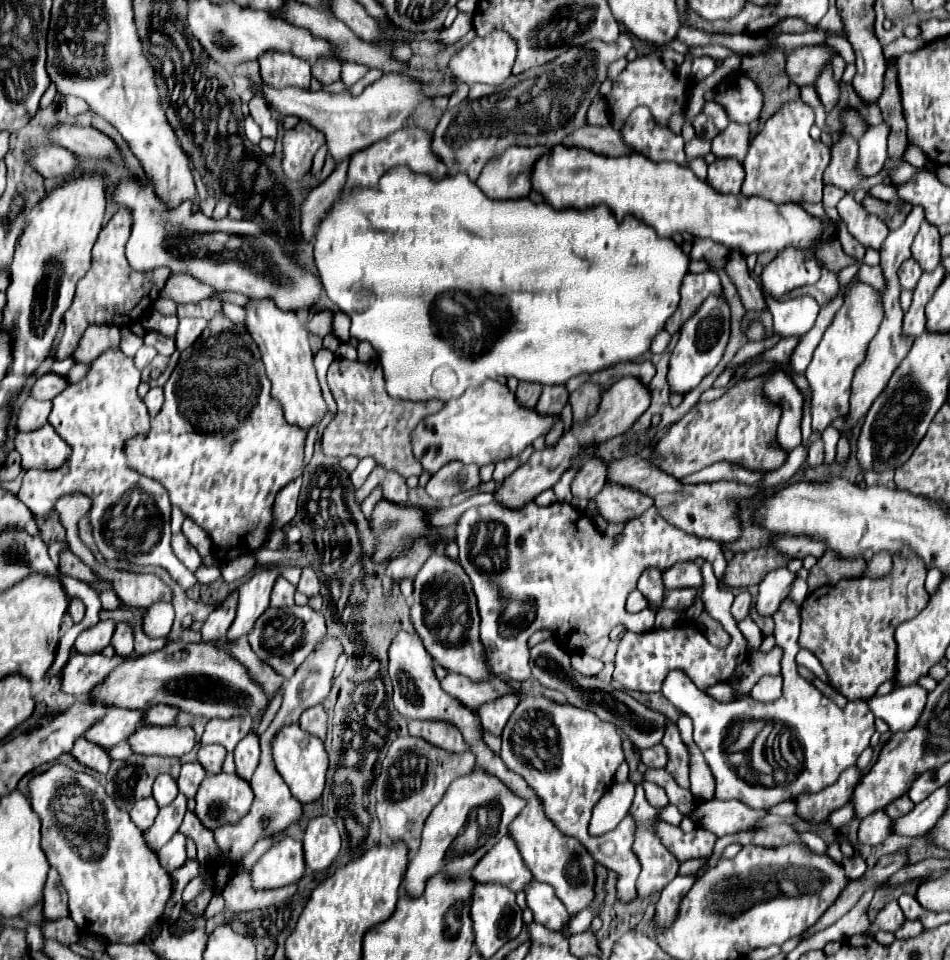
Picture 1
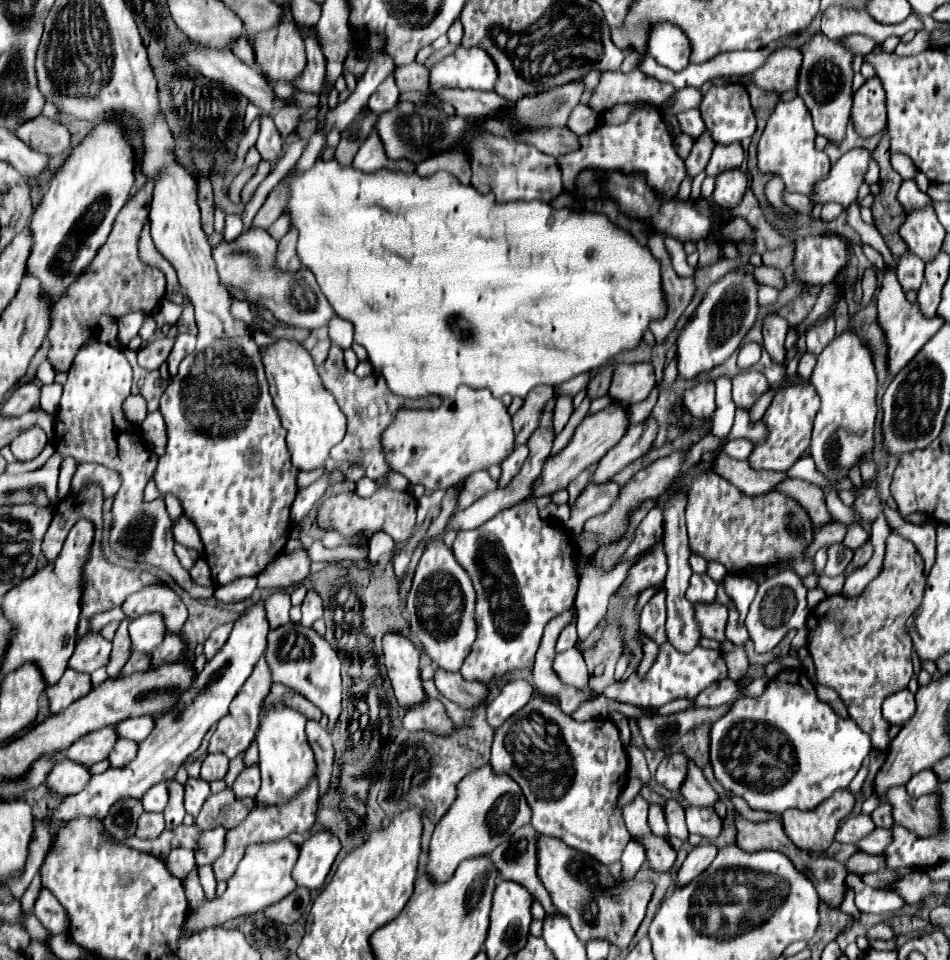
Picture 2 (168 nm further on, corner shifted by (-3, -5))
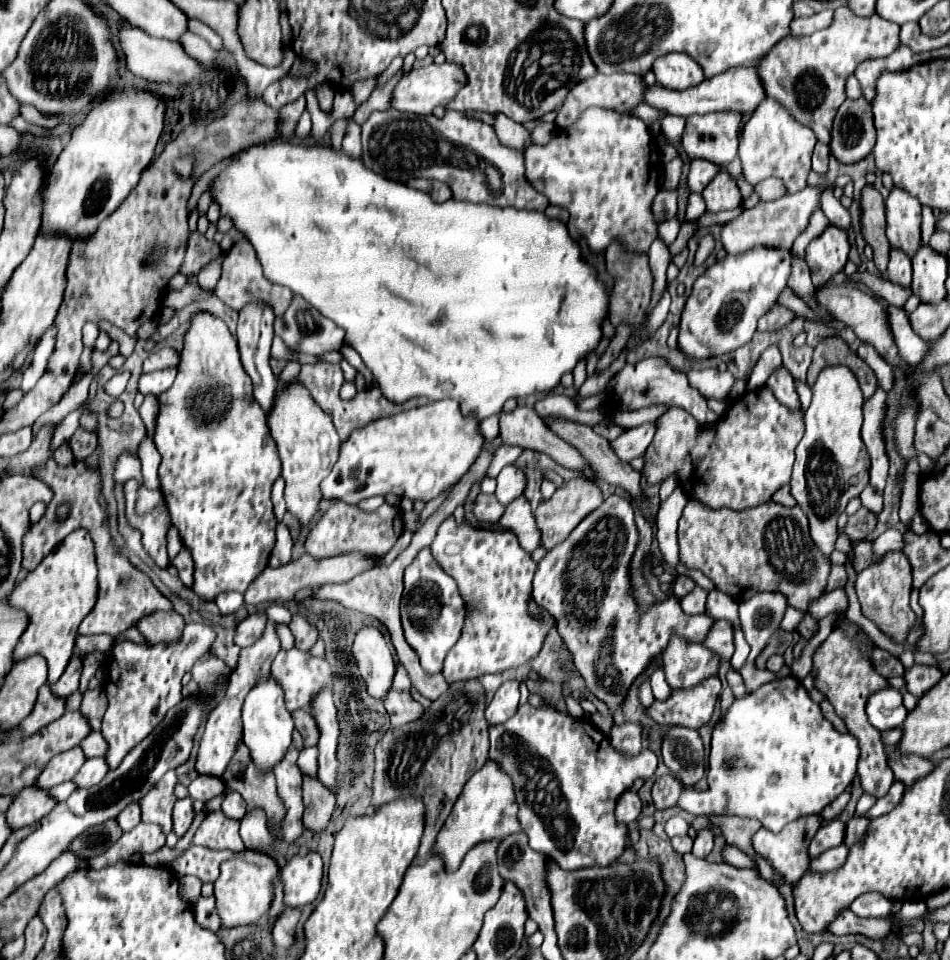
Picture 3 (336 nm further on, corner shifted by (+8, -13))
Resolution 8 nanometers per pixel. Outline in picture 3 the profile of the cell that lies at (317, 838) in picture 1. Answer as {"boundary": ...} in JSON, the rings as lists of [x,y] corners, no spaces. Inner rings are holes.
{"boundary":[[[307,851],[305,855],[293,855],[283,871],[283,891],[285,891],[285,905],[289,907],[303,907],[313,903],[321,889],[323,879],[323,861],[317,851]]]}

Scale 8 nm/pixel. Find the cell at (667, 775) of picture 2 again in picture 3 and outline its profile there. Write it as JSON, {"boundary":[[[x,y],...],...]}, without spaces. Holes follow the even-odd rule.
{"boundary":[[[661,775],[655,779],[651,795],[653,795],[653,805],[655,809],[669,809],[675,807],[681,793],[687,791],[683,787],[683,783],[679,779],[675,779],[673,775]]]}

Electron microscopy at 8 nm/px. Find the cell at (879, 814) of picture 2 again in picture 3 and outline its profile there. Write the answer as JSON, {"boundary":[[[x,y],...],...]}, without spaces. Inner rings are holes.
{"boundary":[[[851,817],[847,821],[847,831],[845,831],[845,845],[855,845],[865,833],[867,833],[867,827],[869,827],[869,819],[867,817]]]}

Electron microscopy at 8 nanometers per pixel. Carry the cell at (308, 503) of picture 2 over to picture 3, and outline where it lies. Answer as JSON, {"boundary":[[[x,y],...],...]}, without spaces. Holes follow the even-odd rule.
{"boundary":[[[457,399],[431,401],[425,407],[373,421],[373,425],[359,429],[341,445],[339,461],[321,483],[321,493],[325,499],[341,499],[351,505],[373,495],[399,495],[399,491],[413,501],[431,501],[445,495],[481,453],[485,437],[479,425],[481,421],[473,413],[461,413]]]}

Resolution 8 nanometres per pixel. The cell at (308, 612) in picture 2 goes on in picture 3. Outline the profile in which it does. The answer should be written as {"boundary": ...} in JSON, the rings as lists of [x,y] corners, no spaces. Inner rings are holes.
{"boundary":[[[293,615],[289,629],[295,637],[295,647],[301,651],[309,651],[313,647],[313,643],[319,639],[319,631],[313,625],[309,625],[307,619],[301,615]]]}

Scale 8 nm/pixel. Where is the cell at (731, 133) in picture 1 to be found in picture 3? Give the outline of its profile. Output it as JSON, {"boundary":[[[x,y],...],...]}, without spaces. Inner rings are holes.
{"boundary":[[[693,159],[691,161],[691,171],[689,171],[689,189],[693,193],[701,193],[707,183],[721,171],[721,165],[713,165],[711,161],[701,161],[701,159]]]}

